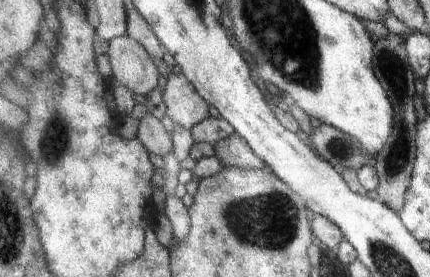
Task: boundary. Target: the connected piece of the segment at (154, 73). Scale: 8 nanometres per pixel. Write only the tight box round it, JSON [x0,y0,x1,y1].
[110,34,161,96]

